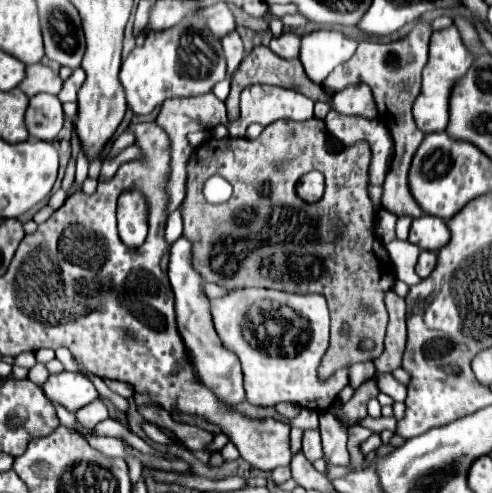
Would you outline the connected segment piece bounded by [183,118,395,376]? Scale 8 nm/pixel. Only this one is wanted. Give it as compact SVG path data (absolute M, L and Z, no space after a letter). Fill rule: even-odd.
M311 118L307 122L293 122L293 120L279 120L279 122L273 122L269 124L257 138L209 138L205 140L193 154L193 158L189 160L187 164L187 196L183 200L183 236L187 236L191 242L193 242L193 266L195 270L203 276L205 282L215 282L219 286L225 286L229 290L235 290L235 288L247 288L247 286L261 286L261 288L275 288L275 290L283 290L283 292L295 292L295 294L321 294L325 296L327 304L329 304L329 312L331 312L331 348L327 350L327 356L323 358L323 364L319 368L319 372L323 376L329 376L331 372L335 372L337 368L345 366L345 364L355 364L355 362L365 362L365 360L375 360L381 352L383 352L383 338L385 338L385 328L387 328L387 310L385 310L385 294L393 288L395 284L395 268L389 260L389 254L383 246L383 242L379 238L375 238L375 232L373 232L373 226L375 226L375 218L377 218L377 210L375 210L375 204L373 200L369 198L369 164L371 164L371 148L365 140L359 140L357 144L353 146L339 146L335 144L333 150L329 150L329 144L331 144L331 134L325 126L323 120L317 120L317 118ZM275 164L281 164L281 168L277 170ZM313 170L319 170L323 176L325 176L325 194L319 202L315 204L309 204L309 202L303 202L301 198L297 198L297 182L301 180L301 176L305 176L307 172L313 172ZM213 174L219 174L223 176L225 180L231 182L233 186L233 196L225 202L225 204L209 204L203 196L203 184L209 176ZM365 308L373 308L375 314L367 314ZM343 328L349 328L347 334L343 334ZM363 340L373 340L375 342L375 348L371 350L363 350L361 348L361 342Z

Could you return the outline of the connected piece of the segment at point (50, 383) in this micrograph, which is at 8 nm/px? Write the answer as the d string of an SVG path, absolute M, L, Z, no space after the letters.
M61 372L49 376L49 380L43 384L43 392L51 402L57 402L71 412L77 412L79 408L99 398L95 386L83 374L77 372Z

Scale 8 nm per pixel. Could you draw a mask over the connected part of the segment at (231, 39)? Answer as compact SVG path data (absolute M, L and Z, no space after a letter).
M235 30L229 32L229 34L221 40L221 44L223 52L225 52L225 60L227 60L227 76L231 78L233 72L239 68L241 60L244 59L244 45Z

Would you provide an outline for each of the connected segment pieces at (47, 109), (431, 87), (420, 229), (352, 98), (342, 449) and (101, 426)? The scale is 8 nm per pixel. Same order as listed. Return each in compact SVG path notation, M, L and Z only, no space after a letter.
M39 94L33 96L33 102L29 102L25 124L29 134L33 134L39 140L55 140L55 136L63 128L63 108L61 100L53 94Z
M455 26L433 32L431 36L431 46L429 46L429 62L423 70L423 86L421 86L421 94L413 104L413 116L417 126L429 134L429 132L443 132L447 128L449 122L449 98L453 92L453 86L457 84L457 80L461 80L469 68L475 62L475 54L463 44L459 32Z
M423 214L413 220L411 232L409 232L409 242L417 244L423 250L439 250L449 242L451 234L445 224L445 220L437 216Z
M357 84L357 86L347 86L345 90L333 94L331 108L335 108L341 114L357 114L365 118L375 118L377 108L371 90L367 84Z
M329 412L319 414L319 428L324 457L329 464L351 466L351 456L347 450L348 432Z
M107 418L107 420L99 422L93 430L99 436L127 436L127 428L121 422L113 420L113 418Z

